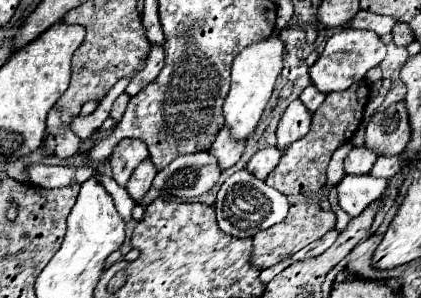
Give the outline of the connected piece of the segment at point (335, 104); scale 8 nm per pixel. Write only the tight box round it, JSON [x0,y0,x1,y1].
[251,79,369,269]

